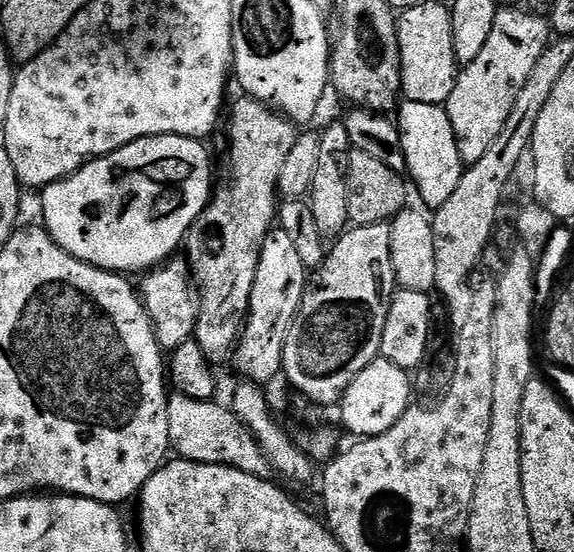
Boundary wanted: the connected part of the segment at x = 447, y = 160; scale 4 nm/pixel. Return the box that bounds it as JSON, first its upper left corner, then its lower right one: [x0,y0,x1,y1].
[396,100,464,209]

